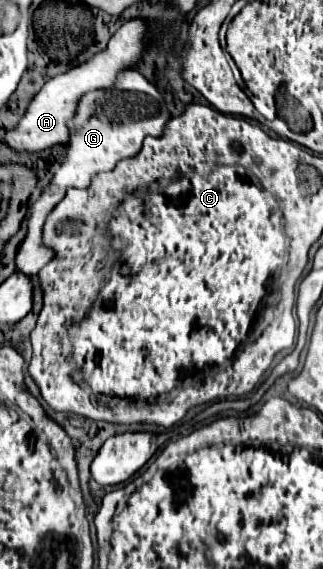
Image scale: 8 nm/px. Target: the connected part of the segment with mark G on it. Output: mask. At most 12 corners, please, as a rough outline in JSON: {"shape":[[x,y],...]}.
{"shape":[[136,69],[80,99],[68,155],[28,217],[16,267],[38,275],[66,189],[134,157],[170,111]]}

